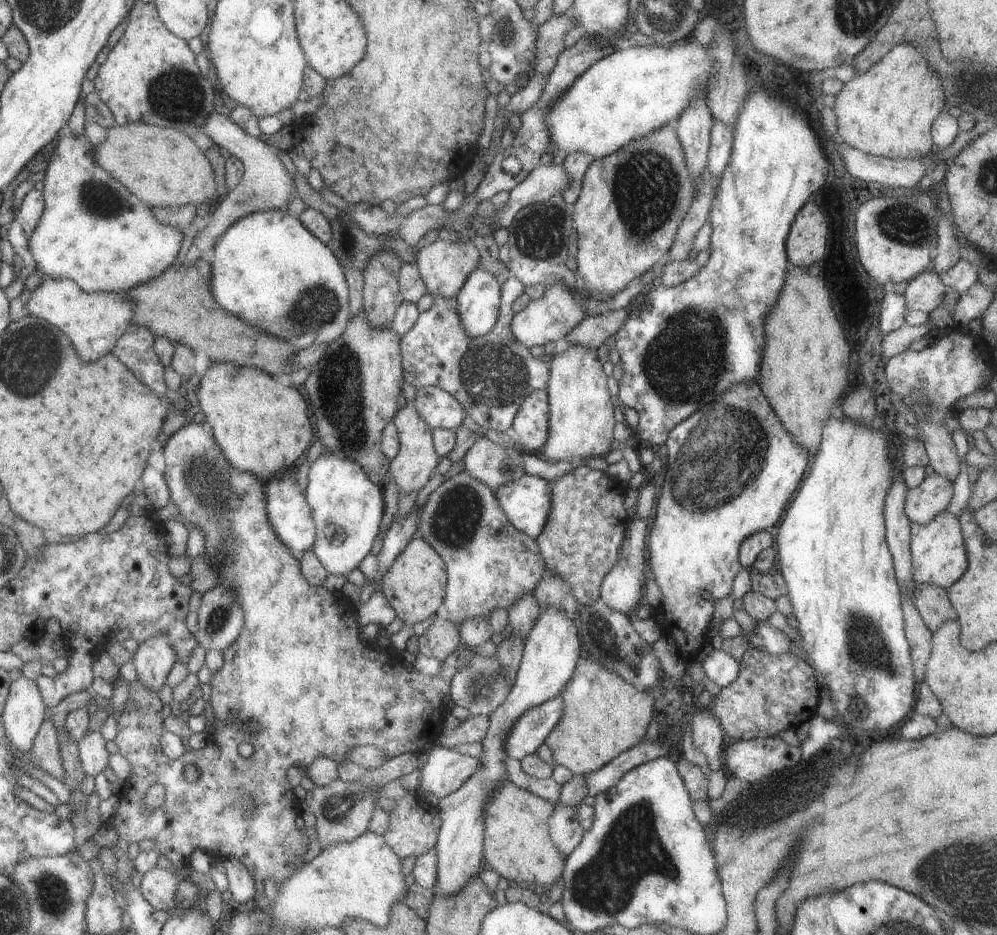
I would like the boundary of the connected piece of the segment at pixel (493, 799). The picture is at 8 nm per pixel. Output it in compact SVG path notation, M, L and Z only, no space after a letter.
M504 780L496 792L490 792L490 800L484 806L483 862L501 877L514 882L532 882L542 890L551 892L556 880L562 879L567 858L556 848L548 828L548 818L554 812L555 803L544 800L532 792L518 788L510 780Z

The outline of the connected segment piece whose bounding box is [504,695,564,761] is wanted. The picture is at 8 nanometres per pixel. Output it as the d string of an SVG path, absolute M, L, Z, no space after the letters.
M558 695L518 716L504 744L508 757L521 761L526 755L536 753L545 743L549 732L556 728L562 712L564 700Z

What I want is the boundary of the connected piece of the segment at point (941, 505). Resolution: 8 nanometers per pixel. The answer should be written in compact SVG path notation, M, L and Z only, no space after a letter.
M934 472L916 488L908 489L905 513L912 523L928 524L935 516L947 510L954 496L954 484L945 476Z

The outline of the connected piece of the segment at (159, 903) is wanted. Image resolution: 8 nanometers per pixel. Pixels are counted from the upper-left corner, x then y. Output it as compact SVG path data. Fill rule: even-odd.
M156 865L152 870L140 875L140 878L140 892L154 908L163 911L174 908L174 895L181 881L176 871L165 870Z

